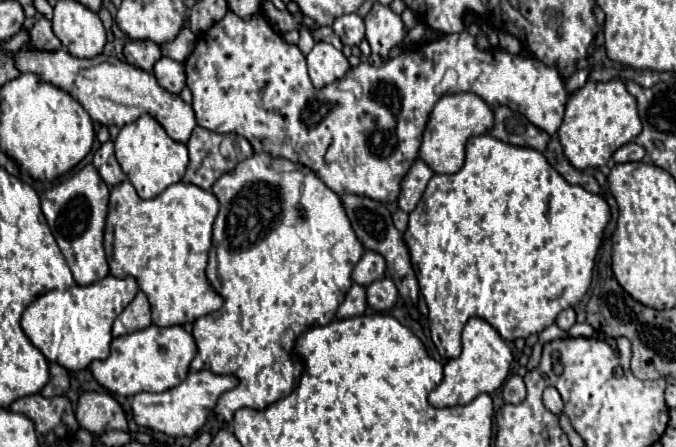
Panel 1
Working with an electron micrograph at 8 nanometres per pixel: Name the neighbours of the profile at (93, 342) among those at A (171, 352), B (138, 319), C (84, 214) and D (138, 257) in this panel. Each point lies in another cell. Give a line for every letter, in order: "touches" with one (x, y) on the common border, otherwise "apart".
A: touches (108, 354)
B: touches (129, 303)
C: touches (92, 282)
D: touches (126, 277)

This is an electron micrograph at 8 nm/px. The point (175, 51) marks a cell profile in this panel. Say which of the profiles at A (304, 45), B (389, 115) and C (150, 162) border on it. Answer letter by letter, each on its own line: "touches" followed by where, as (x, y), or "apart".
A: apart
B: touches (192, 50)
C: apart

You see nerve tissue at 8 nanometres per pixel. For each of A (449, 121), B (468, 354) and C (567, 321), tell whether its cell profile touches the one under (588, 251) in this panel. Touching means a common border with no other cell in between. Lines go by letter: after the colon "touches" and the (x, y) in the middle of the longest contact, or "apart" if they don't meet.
A: touches (464, 156)
B: touches (488, 323)
C: touches (561, 311)

